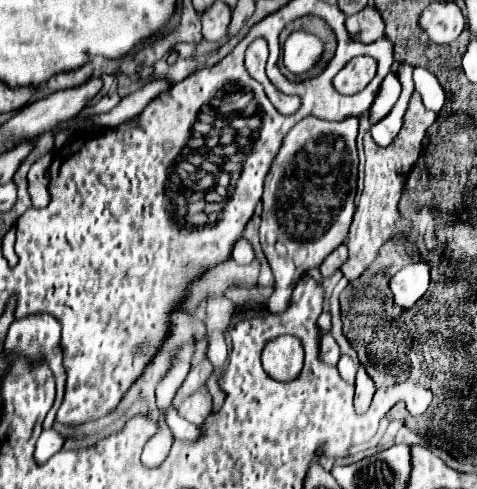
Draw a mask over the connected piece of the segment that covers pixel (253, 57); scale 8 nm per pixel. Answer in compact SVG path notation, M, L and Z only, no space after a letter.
M256 39L248 49L246 49L246 71L258 81L262 83L266 95L270 101L274 101L274 91L276 87L270 83L270 79L266 77L266 57L268 57L268 47L264 39Z

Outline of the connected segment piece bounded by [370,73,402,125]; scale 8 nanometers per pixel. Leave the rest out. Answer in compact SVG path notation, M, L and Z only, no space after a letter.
M388 73L386 79L382 81L382 87L380 87L372 107L370 107L370 123L372 125L378 123L380 119L384 119L384 115L390 113L390 109L394 107L394 103L400 97L400 91L402 91L402 87L400 87L396 73Z

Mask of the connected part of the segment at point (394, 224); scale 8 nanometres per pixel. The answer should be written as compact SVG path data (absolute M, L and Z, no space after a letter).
M414 91L406 117L404 117L404 127L400 131L400 135L396 137L396 141L382 149L376 147L376 143L370 139L370 135L364 137L364 151L366 151L366 177L364 177L364 191L360 195L358 201L358 209L354 213L354 221L350 227L350 235L346 241L348 247L348 261L340 267L340 271L344 273L344 277L348 281L358 279L366 267L374 261L374 257L378 255L378 249L394 235L394 233L404 233L408 229L408 223L400 219L398 213L398 201L404 189L404 183L408 179L408 173L412 171L412 167L416 165L420 153L422 153L422 139L426 135L426 129L436 121L436 113L428 111L422 105L420 94Z

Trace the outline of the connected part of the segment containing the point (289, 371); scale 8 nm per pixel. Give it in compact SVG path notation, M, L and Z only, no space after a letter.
M292 335L275 338L262 351L262 367L276 381L292 381L303 367L304 350Z

